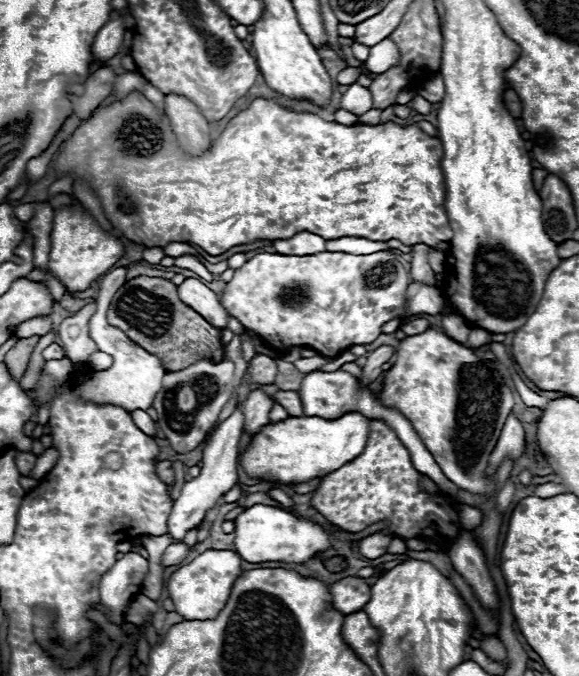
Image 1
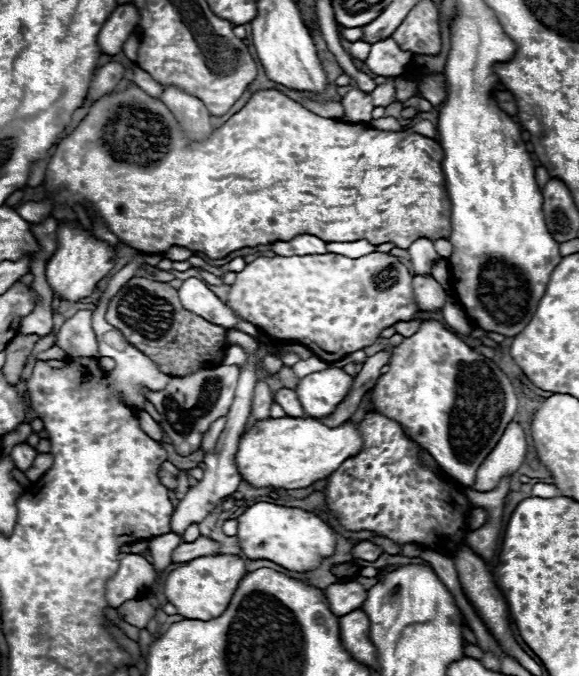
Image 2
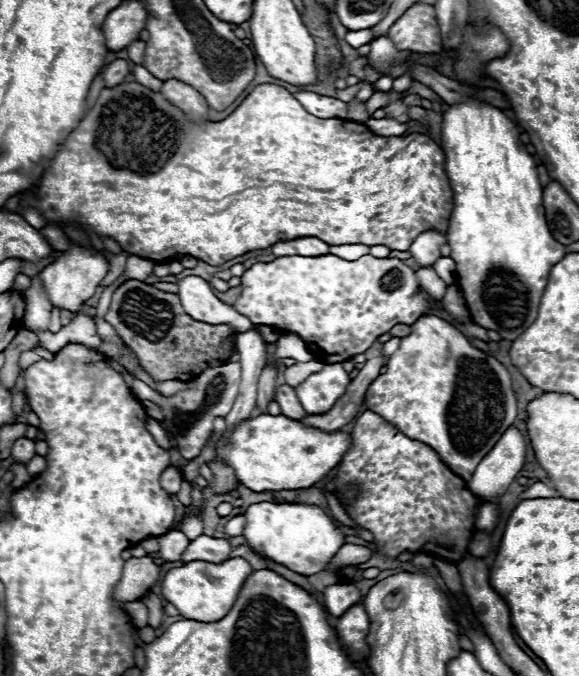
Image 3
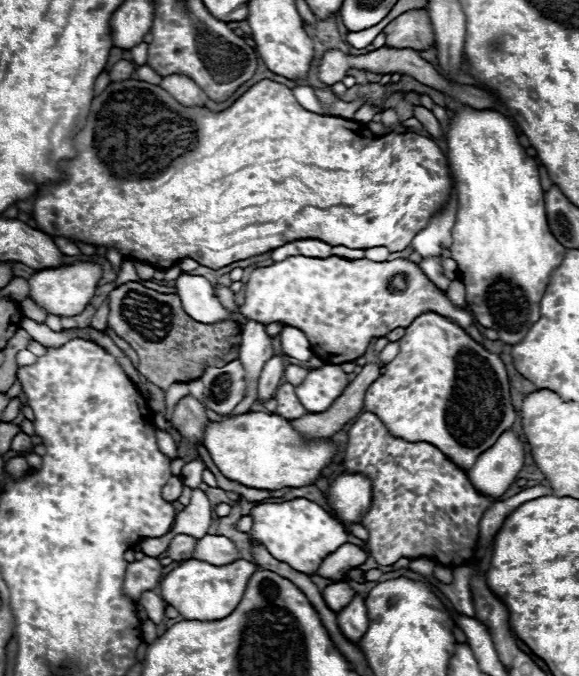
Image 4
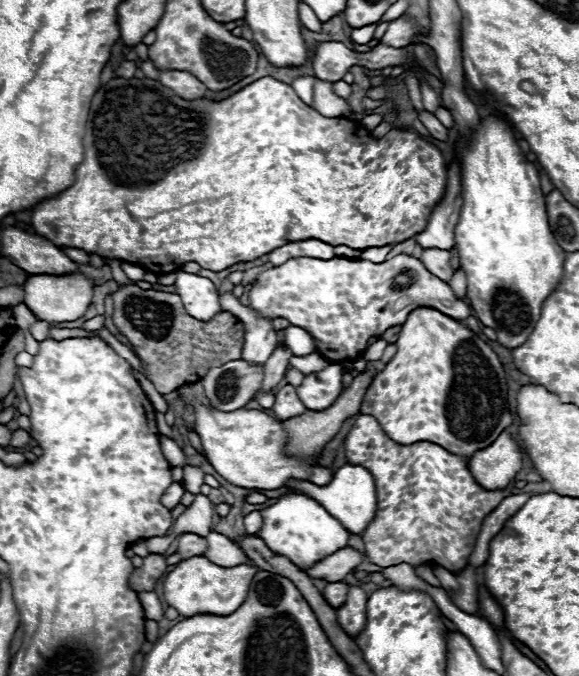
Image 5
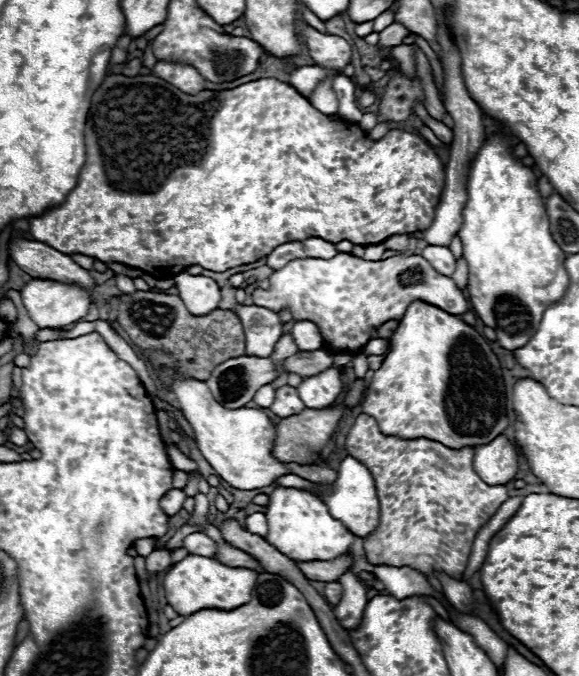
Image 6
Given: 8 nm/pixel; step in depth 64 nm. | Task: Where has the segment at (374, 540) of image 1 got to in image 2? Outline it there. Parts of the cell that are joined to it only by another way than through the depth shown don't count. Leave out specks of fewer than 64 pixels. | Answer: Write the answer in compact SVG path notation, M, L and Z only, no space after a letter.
M364 540L364 542L360 542L360 544L356 544L352 550L350 550L350 554L356 558L356 560L376 560L380 554L382 554L382 550L378 548L378 546L374 546L372 542L368 542L368 540Z

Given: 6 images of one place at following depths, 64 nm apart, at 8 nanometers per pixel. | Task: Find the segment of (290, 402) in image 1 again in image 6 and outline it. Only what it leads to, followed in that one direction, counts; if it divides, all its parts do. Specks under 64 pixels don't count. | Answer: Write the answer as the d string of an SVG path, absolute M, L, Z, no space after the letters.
M282 386L282 388L278 388L278 390L276 390L276 398L274 398L272 406L270 406L270 410L272 410L276 416L280 416L280 418L288 418L290 414L298 414L298 412L302 412L304 408L306 408L304 402L300 400L296 388L292 388L292 386Z

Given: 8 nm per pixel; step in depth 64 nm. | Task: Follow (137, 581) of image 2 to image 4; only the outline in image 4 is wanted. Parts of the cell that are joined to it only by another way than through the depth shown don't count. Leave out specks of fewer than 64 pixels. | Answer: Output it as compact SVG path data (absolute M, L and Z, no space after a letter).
M144 556L140 562L130 562L124 578L124 592L138 600L142 592L154 590L162 578L162 568L160 560L152 556Z

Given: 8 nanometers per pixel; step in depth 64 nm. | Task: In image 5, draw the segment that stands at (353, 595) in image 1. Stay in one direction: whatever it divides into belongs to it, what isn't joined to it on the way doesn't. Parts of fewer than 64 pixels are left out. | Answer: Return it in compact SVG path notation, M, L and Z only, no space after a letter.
M330 582L322 590L322 596L326 598L326 602L330 602L330 606L334 606L334 608L344 604L346 594L348 594L348 586L344 582Z

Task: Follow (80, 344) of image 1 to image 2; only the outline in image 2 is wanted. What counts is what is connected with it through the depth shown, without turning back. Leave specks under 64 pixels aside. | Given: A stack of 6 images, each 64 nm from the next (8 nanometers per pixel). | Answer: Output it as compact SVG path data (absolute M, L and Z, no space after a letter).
M78 310L70 320L66 320L58 330L54 346L68 354L98 356L98 340L92 330L92 312Z

